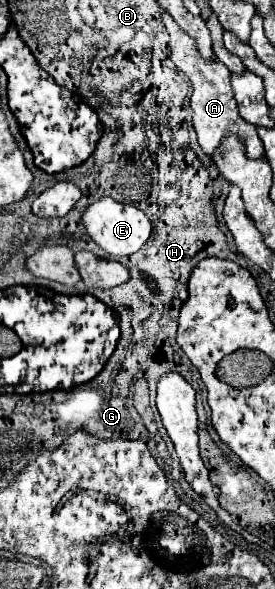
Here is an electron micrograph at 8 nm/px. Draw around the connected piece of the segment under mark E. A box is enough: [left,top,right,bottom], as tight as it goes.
[83,197,151,257]

